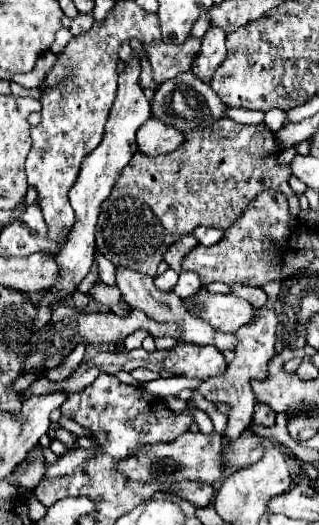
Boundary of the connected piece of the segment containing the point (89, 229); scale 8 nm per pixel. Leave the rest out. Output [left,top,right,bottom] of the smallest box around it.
[33,51,151,331]

